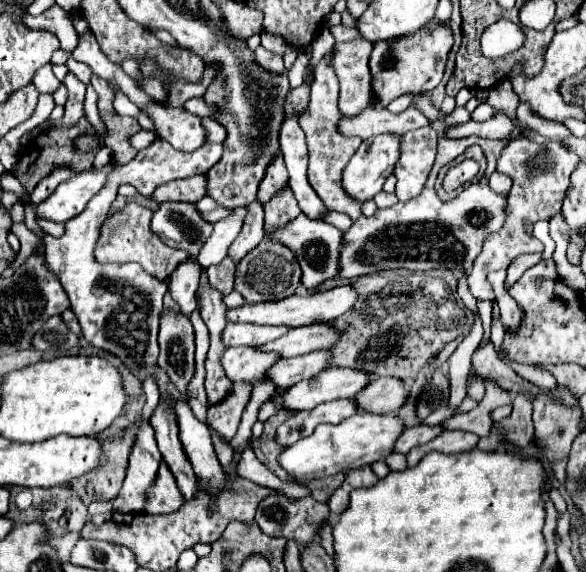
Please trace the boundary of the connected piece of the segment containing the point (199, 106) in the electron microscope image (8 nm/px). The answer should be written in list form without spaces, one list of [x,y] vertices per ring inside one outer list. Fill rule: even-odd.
[[[196,97],[196,99],[188,99],[186,103],[184,103],[184,109],[186,111],[190,111],[190,113],[194,113],[194,115],[198,115],[198,117],[208,117],[208,119],[214,119],[216,117],[216,113],[218,113],[218,107],[214,107],[214,105],[208,105],[202,97]]]

